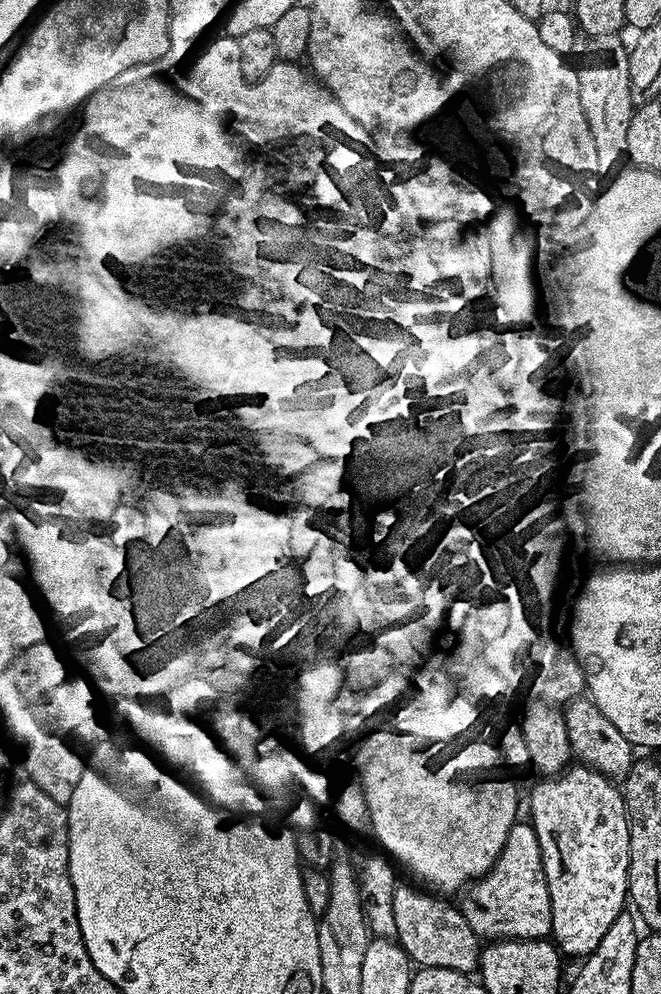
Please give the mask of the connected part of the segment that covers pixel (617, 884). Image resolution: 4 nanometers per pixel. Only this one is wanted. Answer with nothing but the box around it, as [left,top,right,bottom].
[530,766,630,958]

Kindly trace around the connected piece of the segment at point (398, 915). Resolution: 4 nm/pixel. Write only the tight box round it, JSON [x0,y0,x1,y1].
[392,883,482,974]

